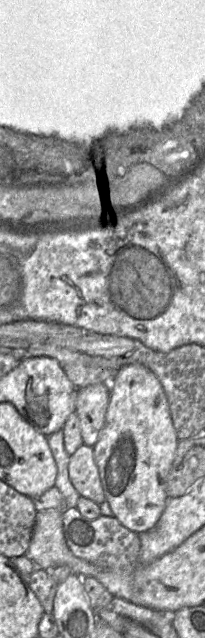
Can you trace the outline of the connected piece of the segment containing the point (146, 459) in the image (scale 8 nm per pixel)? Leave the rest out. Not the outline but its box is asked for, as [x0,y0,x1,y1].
[93,364,178,532]

